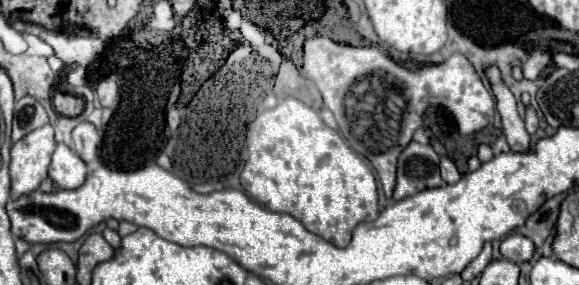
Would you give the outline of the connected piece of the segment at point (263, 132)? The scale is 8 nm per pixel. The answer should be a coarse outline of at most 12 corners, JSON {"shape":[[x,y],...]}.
{"shape":[[285,98],[249,126],[247,194],[345,248],[369,166]]}

